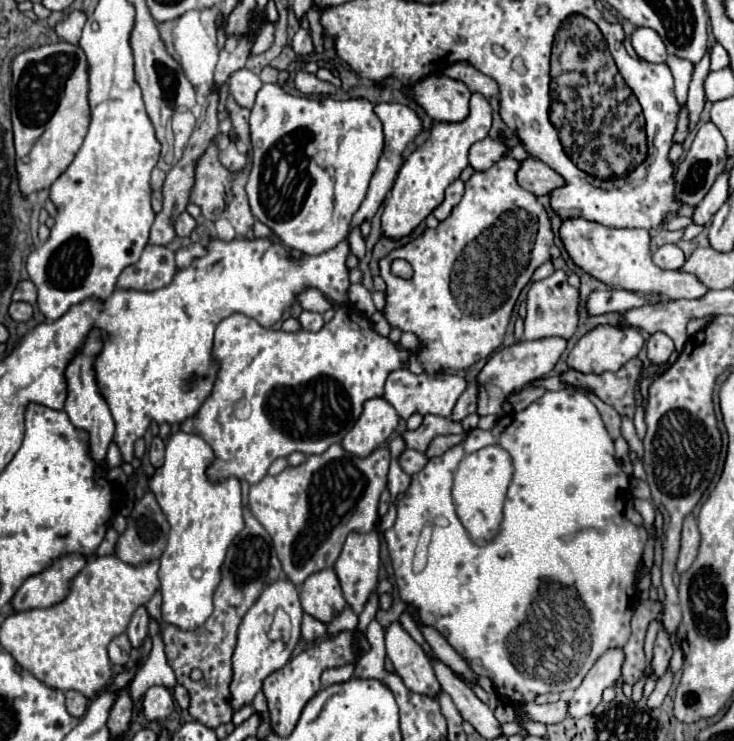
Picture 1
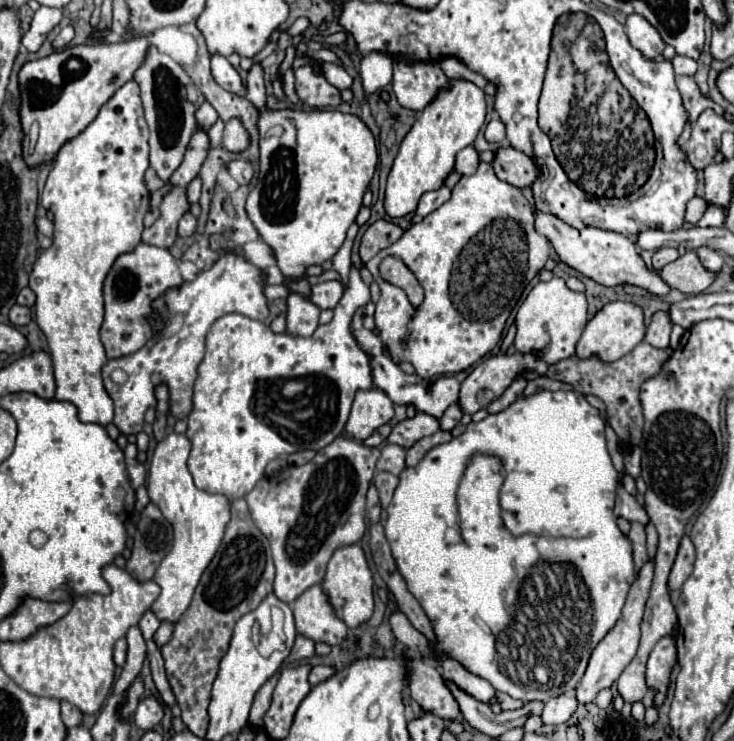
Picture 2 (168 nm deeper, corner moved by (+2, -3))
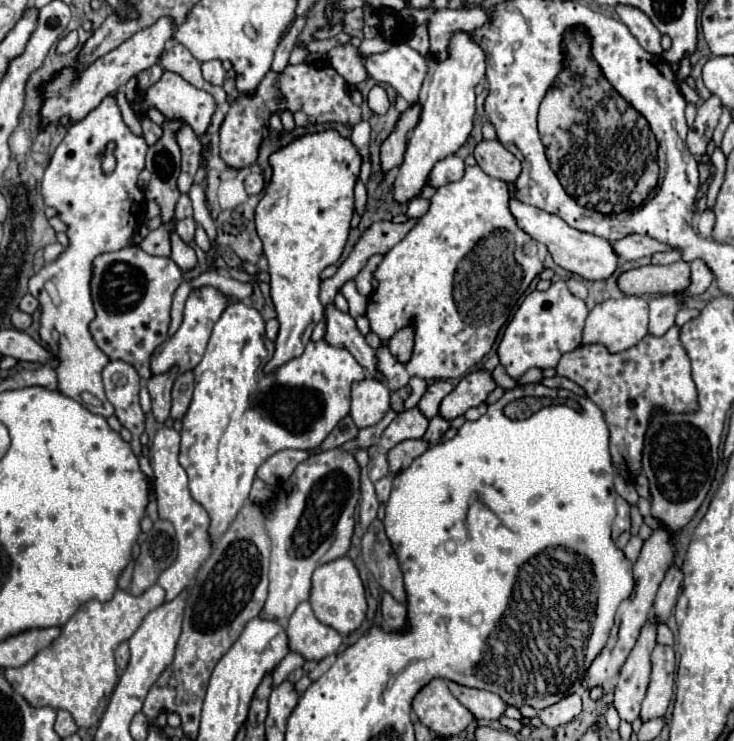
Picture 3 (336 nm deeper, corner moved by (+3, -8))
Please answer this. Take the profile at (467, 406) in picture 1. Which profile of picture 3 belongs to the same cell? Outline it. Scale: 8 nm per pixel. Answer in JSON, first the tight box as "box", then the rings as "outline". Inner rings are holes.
{"box":[424,417,450,445],"outline":[[[432,417],[430,419],[430,425],[428,425],[428,431],[424,433],[424,441],[426,443],[430,443],[430,445],[434,445],[434,443],[438,443],[440,439],[442,439],[442,435],[444,435],[444,431],[450,427],[450,423],[446,421],[446,419],[442,419],[442,417]]]}

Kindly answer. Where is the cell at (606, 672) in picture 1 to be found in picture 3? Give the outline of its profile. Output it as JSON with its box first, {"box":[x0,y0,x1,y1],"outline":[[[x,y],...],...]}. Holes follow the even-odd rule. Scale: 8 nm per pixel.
{"box":[588,517,676,689],"outline":[[[646,517],[646,523],[652,527],[652,535],[644,541],[642,551],[640,551],[640,555],[634,563],[634,581],[636,581],[634,591],[626,601],[620,603],[620,607],[616,611],[616,621],[618,623],[610,631],[610,639],[606,643],[606,647],[602,649],[602,653],[594,659],[594,663],[588,669],[588,687],[590,689],[596,687],[596,685],[606,683],[608,679],[612,679],[618,673],[618,669],[624,665],[624,661],[628,659],[628,655],[630,655],[630,651],[632,651],[632,647],[634,647],[634,643],[640,635],[640,629],[648,619],[648,613],[652,609],[652,601],[656,597],[656,591],[658,591],[668,567],[676,559],[674,539],[672,539],[672,535],[668,535],[668,531],[664,531],[664,525],[656,523],[656,519],[652,519],[652,517]]]}

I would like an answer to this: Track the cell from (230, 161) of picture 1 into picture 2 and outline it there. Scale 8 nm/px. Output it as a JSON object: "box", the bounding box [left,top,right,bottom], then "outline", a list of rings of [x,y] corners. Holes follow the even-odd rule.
{"box":[227,160,253,184],"outline":[[[231,160],[227,164],[227,170],[239,184],[249,184],[249,180],[253,176],[253,168],[247,160]]]}

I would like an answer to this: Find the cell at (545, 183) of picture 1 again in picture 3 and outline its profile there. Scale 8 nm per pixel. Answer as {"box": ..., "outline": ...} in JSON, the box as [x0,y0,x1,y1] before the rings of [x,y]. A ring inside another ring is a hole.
{"box":[474,139,522,183],"outline":[[[482,139],[474,147],[474,159],[484,173],[506,183],[514,183],[522,171],[520,161],[498,141]]]}

